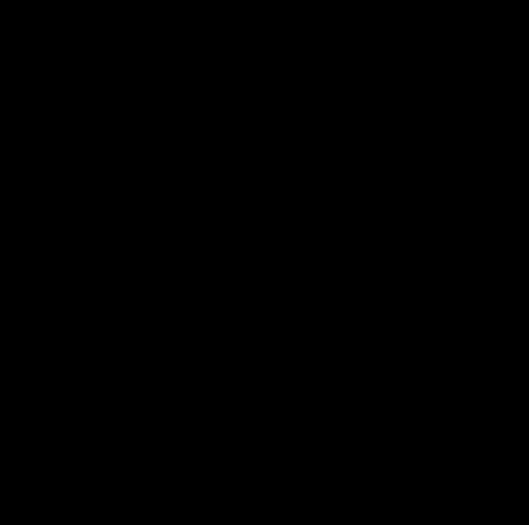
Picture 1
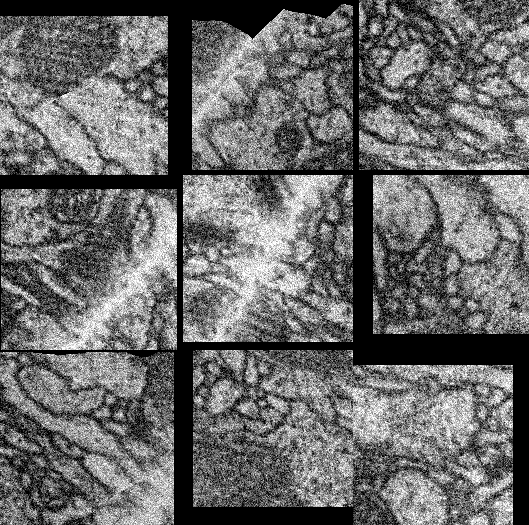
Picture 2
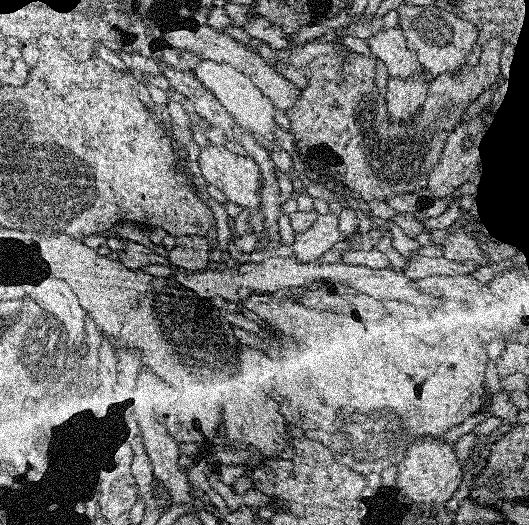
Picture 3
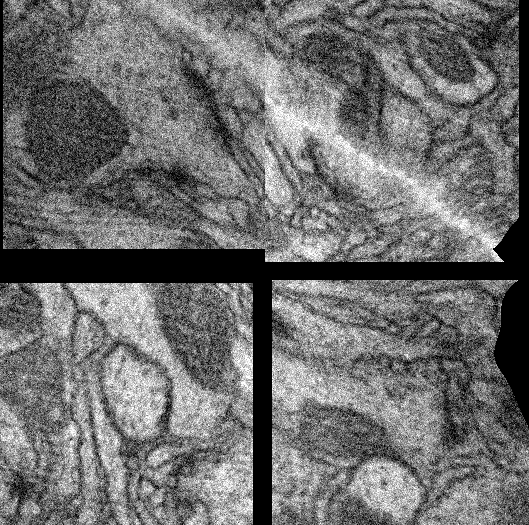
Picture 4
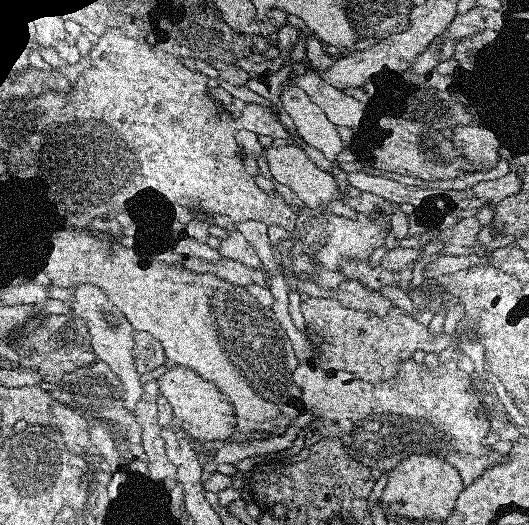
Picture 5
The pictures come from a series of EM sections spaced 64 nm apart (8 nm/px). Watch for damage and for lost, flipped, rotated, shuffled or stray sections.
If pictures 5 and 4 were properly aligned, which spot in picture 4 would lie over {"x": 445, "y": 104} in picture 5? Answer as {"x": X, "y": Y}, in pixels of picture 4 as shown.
{"x": 375, "y": 73}

